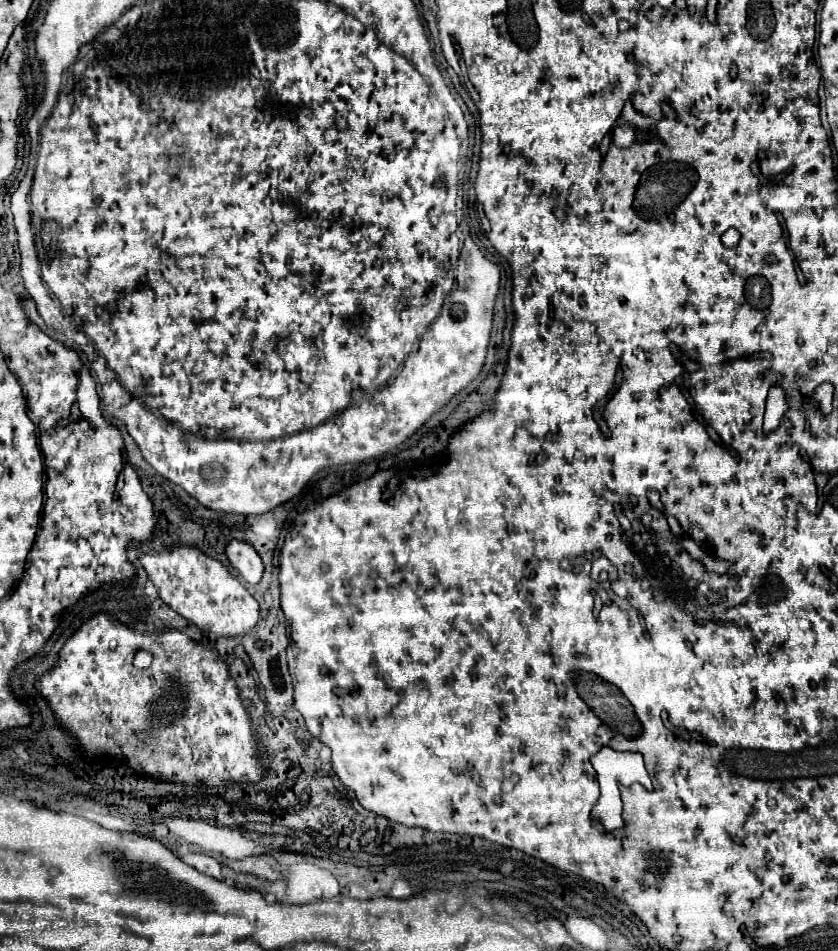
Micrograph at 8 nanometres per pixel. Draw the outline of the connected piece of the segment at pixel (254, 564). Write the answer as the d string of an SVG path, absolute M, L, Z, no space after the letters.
M230 541L226 551L230 563L234 565L234 569L238 569L244 581L248 581L250 585L258 585L264 573L264 563L260 555L254 551L254 547L244 541Z

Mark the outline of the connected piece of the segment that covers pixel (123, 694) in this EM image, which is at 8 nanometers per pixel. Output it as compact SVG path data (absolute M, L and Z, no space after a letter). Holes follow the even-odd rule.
M96 615L88 619L62 647L60 663L48 675L44 675L36 687L56 713L62 727L72 733L86 755L112 753L124 759L134 759L144 767L144 773L156 779L218 787L226 783L258 783L266 773L268 759L258 755L256 735L250 727L248 711L240 701L234 679L228 673L228 665L218 659L218 653L210 647L192 643L188 635L178 631L168 633L136 633L126 625L114 621L110 615ZM136 651L154 653L150 667L134 669L132 659ZM174 685L180 685L186 697L188 711L174 725L158 725L152 719L152 705Z

